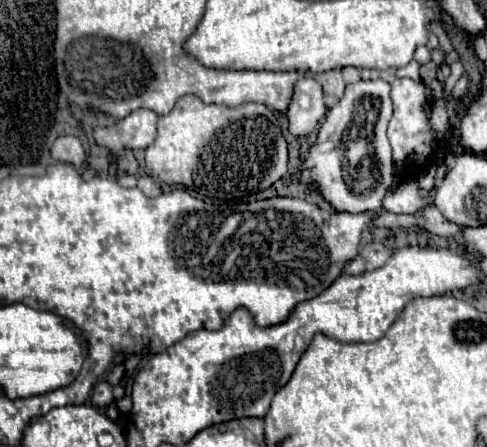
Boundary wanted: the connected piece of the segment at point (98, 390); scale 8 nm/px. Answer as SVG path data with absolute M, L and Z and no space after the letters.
M107 380L95 384L95 388L93 388L93 396L91 396L93 406L97 406L97 408L109 406L109 404L113 402L113 398L115 398L115 396L113 396L113 386L111 386Z

